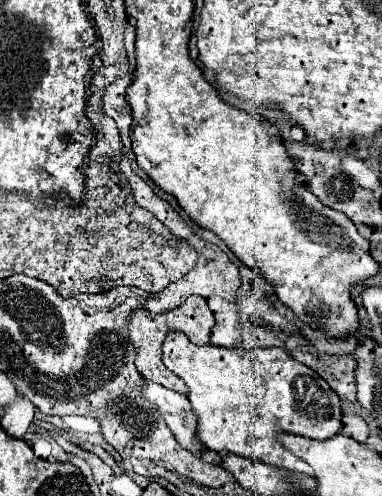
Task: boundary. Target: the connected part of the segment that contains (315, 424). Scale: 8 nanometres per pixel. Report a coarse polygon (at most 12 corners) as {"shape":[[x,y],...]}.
{"shape":[[170,332],[198,438],[314,476],[278,440],[328,440],[340,398],[284,348]]}

